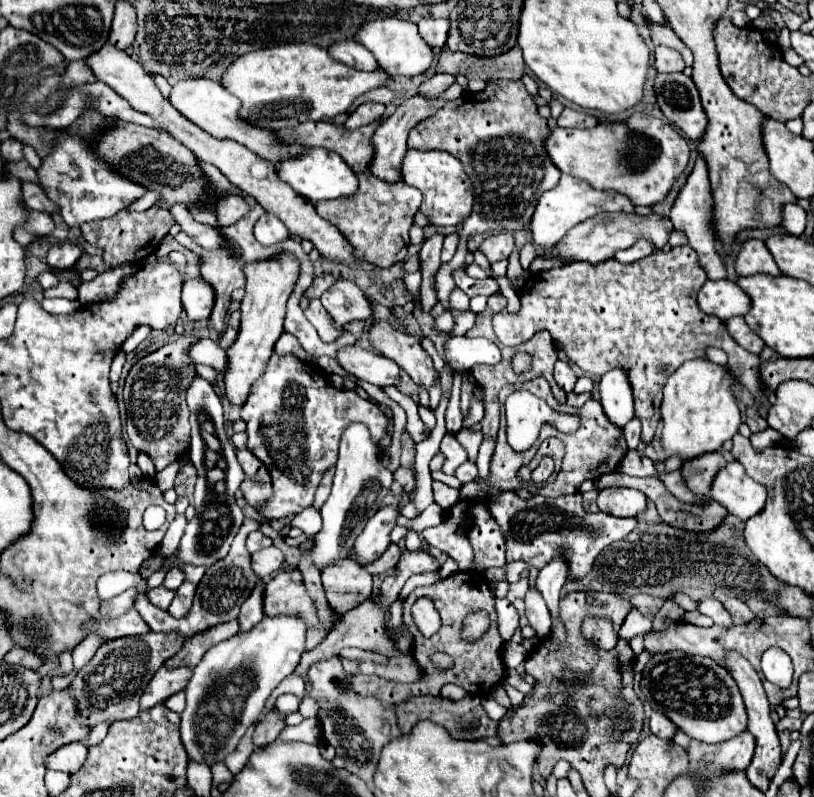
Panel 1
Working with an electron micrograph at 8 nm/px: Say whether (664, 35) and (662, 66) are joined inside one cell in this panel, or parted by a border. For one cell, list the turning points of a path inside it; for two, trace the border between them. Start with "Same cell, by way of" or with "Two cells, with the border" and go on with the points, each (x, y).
Two cells, with the border (653, 46), (671, 46), (672, 49), (675, 49), (679, 54), (681, 54), (681, 56), (684, 58), (686, 66)

